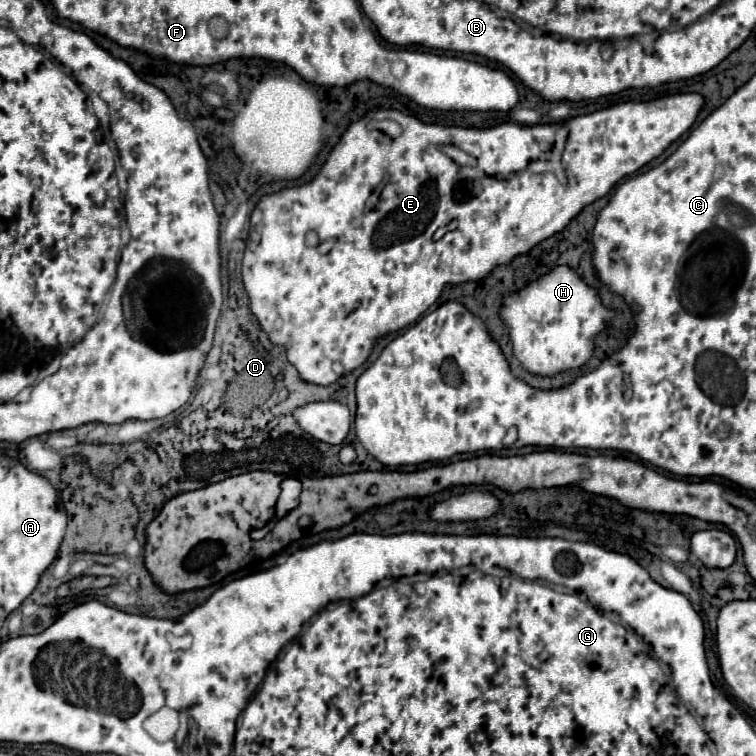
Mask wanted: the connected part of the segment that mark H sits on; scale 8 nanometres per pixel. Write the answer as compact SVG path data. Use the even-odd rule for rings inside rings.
M557 265L523 289L505 293L501 321L509 329L513 355L521 367L539 377L583 367L595 351L595 335L603 331L615 311L603 305L599 291L589 287L569 265Z

